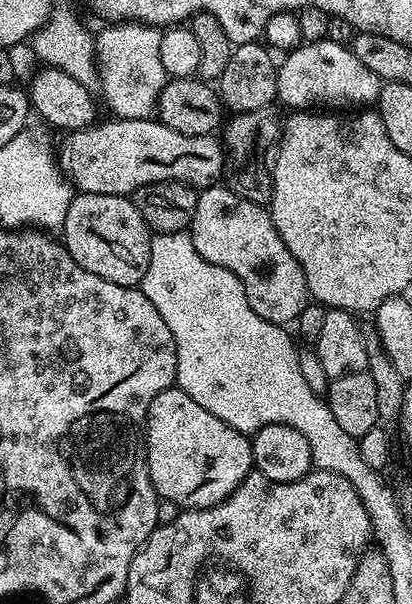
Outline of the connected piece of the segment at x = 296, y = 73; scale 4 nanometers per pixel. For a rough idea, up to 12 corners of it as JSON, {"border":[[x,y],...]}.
{"border":[[301,43],[278,68],[290,110],[377,105],[383,81],[353,47]]}

